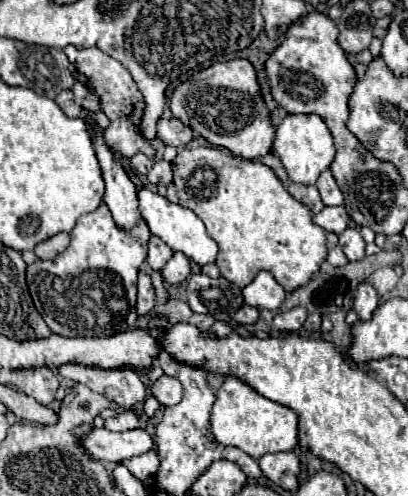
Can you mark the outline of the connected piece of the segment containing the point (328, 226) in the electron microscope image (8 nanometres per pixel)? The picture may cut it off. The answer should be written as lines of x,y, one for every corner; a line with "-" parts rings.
338,205
338,207
324,207
324,209
318,213
318,217
314,215
312,219
314,219
314,223
316,223
318,227
322,227
324,231
330,231
330,233
340,235
340,233
348,227
348,219
350,219
350,217
348,217
344,205

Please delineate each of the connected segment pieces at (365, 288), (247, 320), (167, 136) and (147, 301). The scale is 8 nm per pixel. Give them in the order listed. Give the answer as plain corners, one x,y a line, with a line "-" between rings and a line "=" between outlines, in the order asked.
366,281
366,283
362,283
360,289
358,289
358,295
356,295
356,299
354,299
354,311
358,313
358,317
360,317
362,321
368,321
368,319
372,319
376,307
378,307
378,293
376,293
376,289
=
242,305
236,313
234,313
234,321
240,325
252,325
258,319
258,309
250,307
250,305
=
160,119
160,139
166,145
184,147
194,139
194,133
188,125
178,119
=
140,273
138,275
138,305
136,305
138,315
146,315
154,307
154,303
156,303
156,295
154,295
150,275

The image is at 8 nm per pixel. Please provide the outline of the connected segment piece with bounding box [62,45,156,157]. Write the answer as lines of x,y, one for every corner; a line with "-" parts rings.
68,45
68,47
64,47
62,51
66,53
68,61
76,67
76,71
90,81
90,85
94,87
96,95
98,95
100,101
102,101
102,111
104,111
106,117
110,119
110,127
104,131
106,143
108,143
116,153
120,153
120,155
124,155
124,157
132,157
132,155
136,155
136,153
146,153
148,157
154,157
156,151
150,147
150,143
144,139
144,135
142,135
142,131
140,131
140,121
142,121
146,103
144,103
144,97
142,97
142,93
138,91
132,75
128,73
128,69
126,69
120,61
116,61
116,59
112,59
110,55
102,53
98,47
76,49
76,47

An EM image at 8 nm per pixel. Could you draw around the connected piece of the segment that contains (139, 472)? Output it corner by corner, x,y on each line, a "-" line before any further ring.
148,451
130,459
122,461
124,467
128,467
128,471
136,477
136,479
148,479
154,475
154,471
158,471
158,455
156,451

